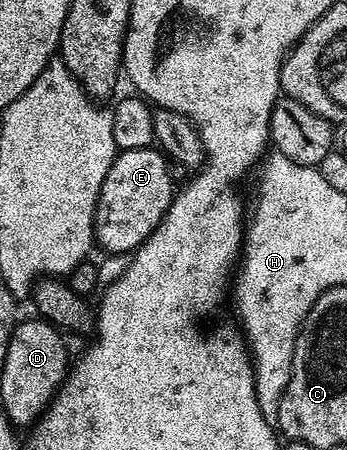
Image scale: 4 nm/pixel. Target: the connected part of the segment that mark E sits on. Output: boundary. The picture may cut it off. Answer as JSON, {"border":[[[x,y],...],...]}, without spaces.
{"border":[[[159,148],[121,149],[117,152],[110,171],[106,171],[106,179],[102,179],[102,191],[98,195],[94,223],[92,224],[95,244],[99,248],[101,245],[105,254],[131,254],[156,230],[158,223],[162,223],[166,211],[172,206],[174,196],[171,171],[173,172],[168,158],[160,152]]]}

